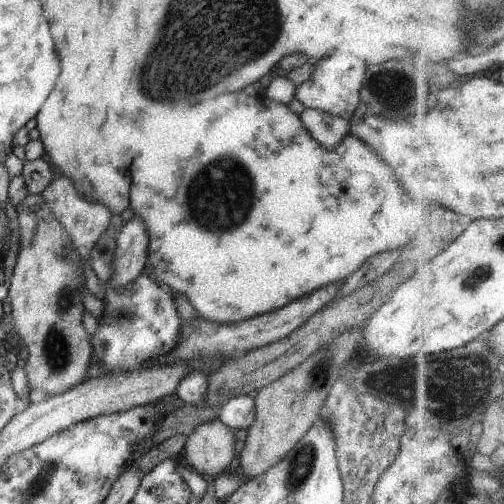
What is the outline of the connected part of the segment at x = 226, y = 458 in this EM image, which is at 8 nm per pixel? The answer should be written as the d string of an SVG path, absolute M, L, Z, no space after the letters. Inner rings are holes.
M216 419L201 422L186 436L182 450L185 462L211 481L233 460L233 432Z

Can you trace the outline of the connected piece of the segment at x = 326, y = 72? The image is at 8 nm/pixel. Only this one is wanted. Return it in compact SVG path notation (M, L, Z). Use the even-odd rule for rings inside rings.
M344 53L333 54L329 58L316 60L311 76L296 85L295 100L299 100L305 109L318 109L334 117L349 121L360 100L359 88L361 88L366 67L367 65L363 60Z

